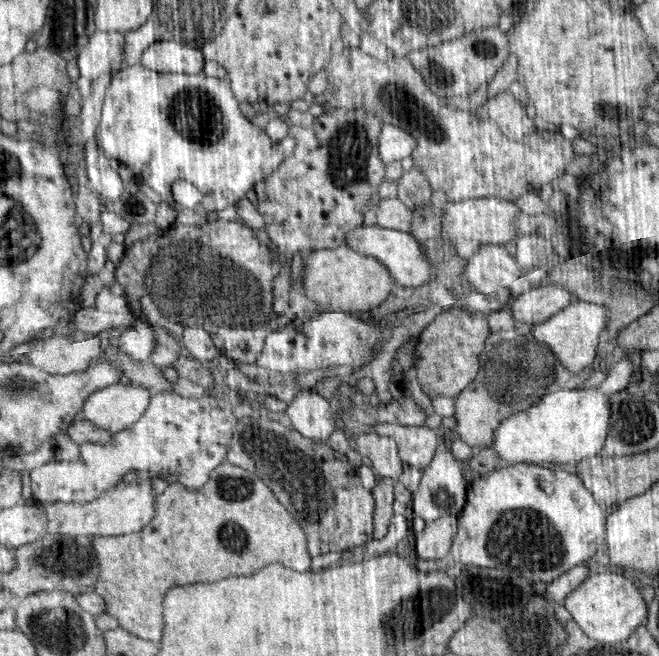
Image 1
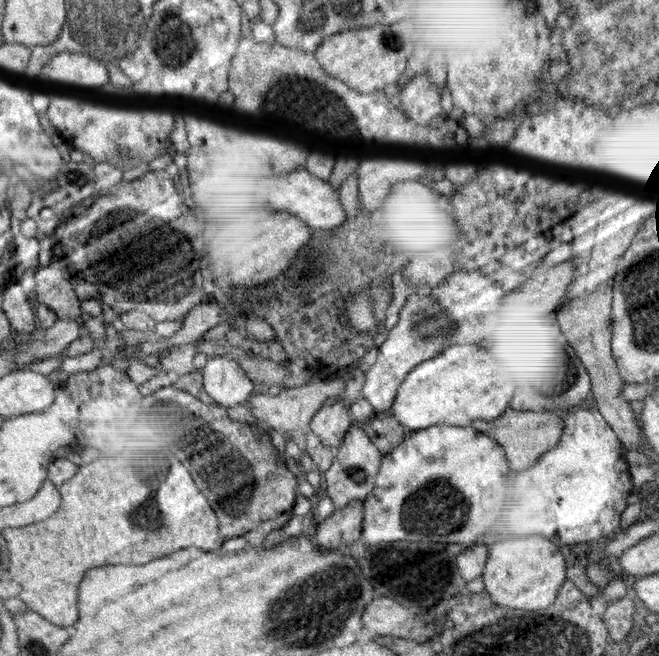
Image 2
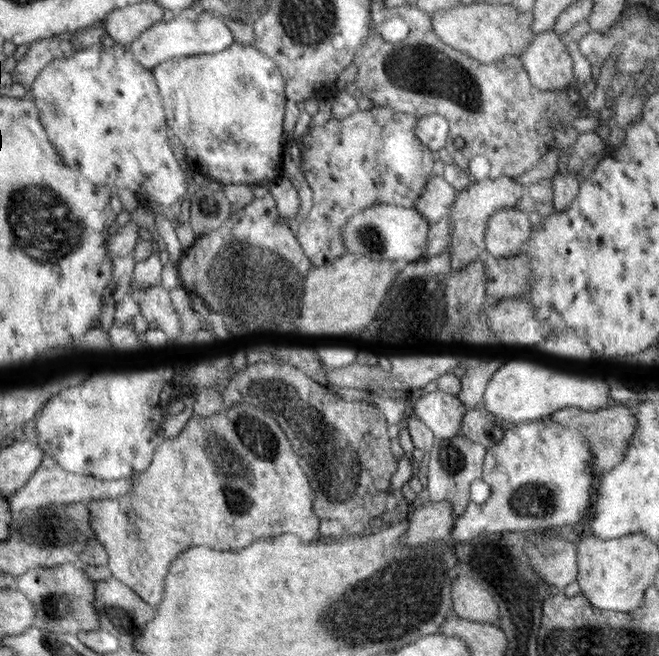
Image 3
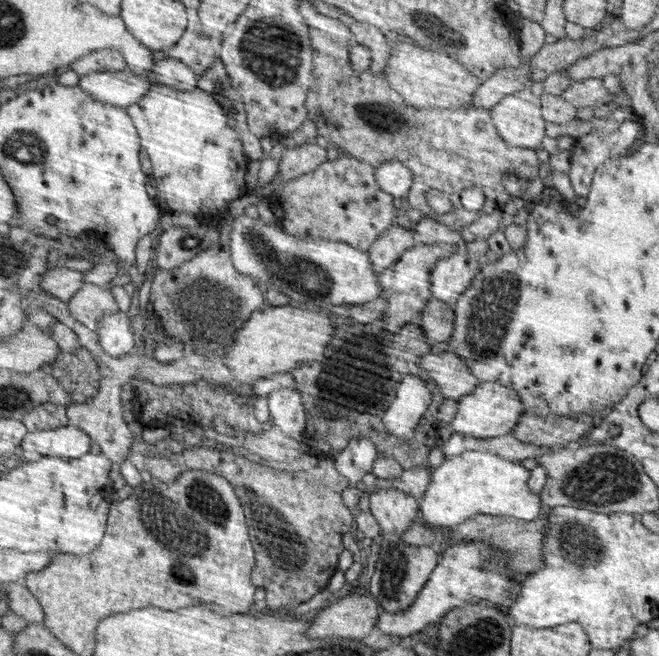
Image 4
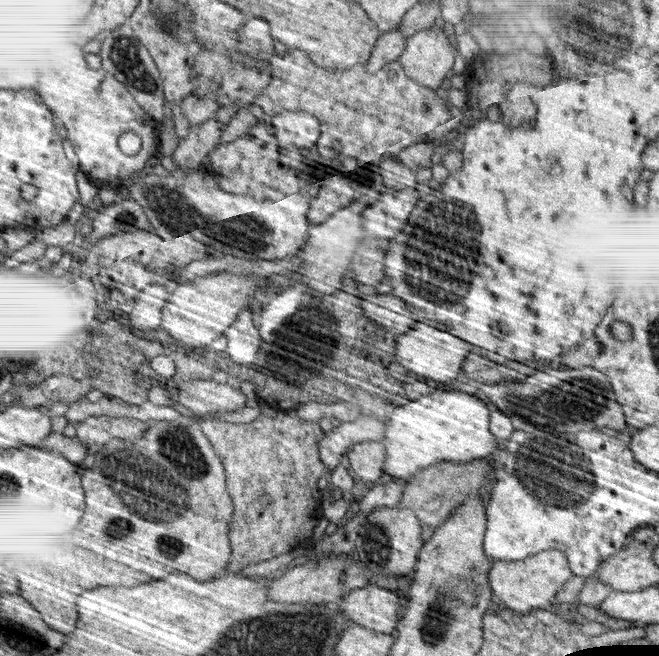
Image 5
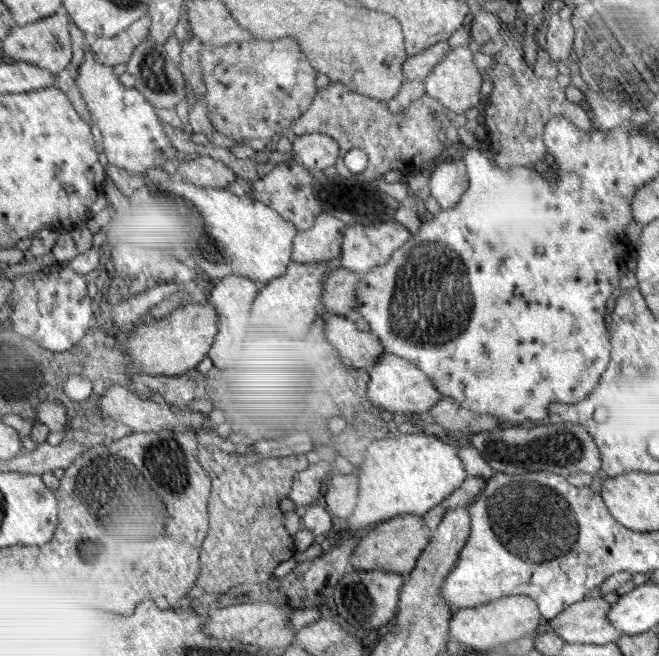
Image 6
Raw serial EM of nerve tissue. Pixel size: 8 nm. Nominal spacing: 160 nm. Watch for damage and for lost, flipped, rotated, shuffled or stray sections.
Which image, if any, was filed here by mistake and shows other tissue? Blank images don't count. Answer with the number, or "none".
none

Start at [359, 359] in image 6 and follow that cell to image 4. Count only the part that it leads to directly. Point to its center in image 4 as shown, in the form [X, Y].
[453, 377]

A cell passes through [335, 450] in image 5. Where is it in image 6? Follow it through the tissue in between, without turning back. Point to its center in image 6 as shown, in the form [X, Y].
[305, 491]

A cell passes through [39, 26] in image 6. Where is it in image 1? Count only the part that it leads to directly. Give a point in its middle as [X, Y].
[104, 53]

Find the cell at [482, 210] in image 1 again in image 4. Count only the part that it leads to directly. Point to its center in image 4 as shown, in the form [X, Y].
[407, 286]

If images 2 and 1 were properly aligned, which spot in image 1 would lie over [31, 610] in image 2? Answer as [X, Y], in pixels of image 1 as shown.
[101, 620]

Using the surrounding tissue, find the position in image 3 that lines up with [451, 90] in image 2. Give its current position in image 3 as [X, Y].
[590, 74]

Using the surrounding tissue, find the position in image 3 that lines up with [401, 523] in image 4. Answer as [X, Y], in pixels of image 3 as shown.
[445, 433]

